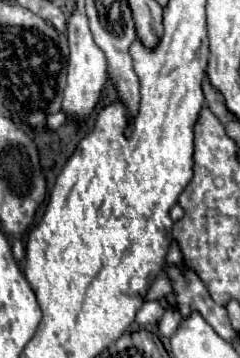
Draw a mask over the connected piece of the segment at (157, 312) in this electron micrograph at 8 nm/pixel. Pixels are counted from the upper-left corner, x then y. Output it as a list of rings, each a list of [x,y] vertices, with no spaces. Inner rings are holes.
[[[146,301],[142,308],[137,312],[135,321],[140,325],[153,324],[160,321],[164,314],[164,308],[159,301]],[[151,302],[157,302],[152,304]]]

